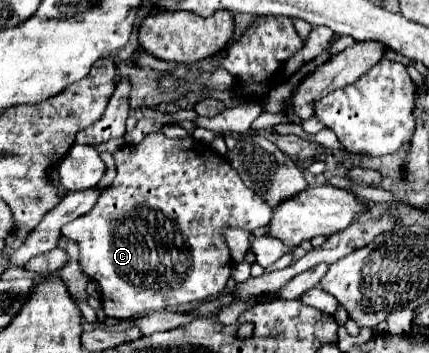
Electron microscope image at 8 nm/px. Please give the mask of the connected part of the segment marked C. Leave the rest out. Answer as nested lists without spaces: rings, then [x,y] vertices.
[[[153,132],[141,144],[125,144],[123,148],[119,148],[113,154],[113,158],[115,158],[115,166],[117,166],[115,180],[101,192],[101,196],[99,196],[99,200],[97,200],[97,204],[93,206],[91,212],[87,212],[87,214],[79,216],[77,220],[65,224],[63,230],[61,230],[63,236],[67,236],[67,238],[71,238],[79,244],[79,248],[81,248],[81,254],[79,254],[81,268],[87,272],[87,276],[91,280],[101,284],[101,304],[103,304],[105,314],[111,316],[111,318],[123,320],[123,318],[133,318],[133,316],[145,314],[147,310],[169,310],[169,308],[197,304],[201,300],[217,298],[223,292],[223,288],[225,288],[225,284],[231,276],[231,254],[229,254],[229,248],[227,248],[225,238],[223,238],[223,228],[227,228],[227,226],[245,228],[245,230],[261,228],[271,220],[271,214],[273,214],[271,206],[263,198],[255,196],[255,192],[251,192],[251,188],[247,188],[243,184],[243,180],[239,178],[235,168],[231,168],[231,164],[221,154],[217,154],[209,144],[201,144],[193,136],[167,138],[161,132]]]

